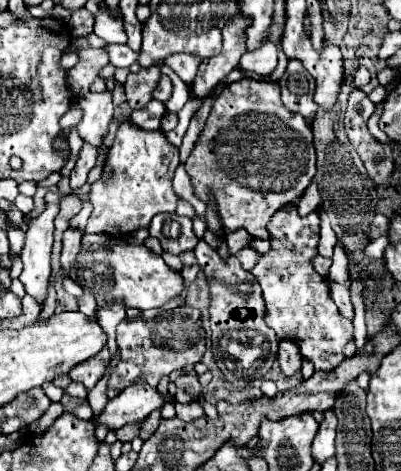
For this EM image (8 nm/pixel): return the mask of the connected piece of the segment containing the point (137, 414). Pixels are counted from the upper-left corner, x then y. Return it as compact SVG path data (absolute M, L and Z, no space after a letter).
M138 381L126 387L114 399L108 399L104 411L92 421L106 425L108 429L120 429L128 423L144 421L144 417L148 417L154 409L162 407L164 401L174 401L174 397L170 395L168 399L164 399L154 387Z

